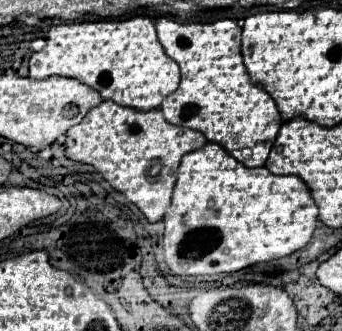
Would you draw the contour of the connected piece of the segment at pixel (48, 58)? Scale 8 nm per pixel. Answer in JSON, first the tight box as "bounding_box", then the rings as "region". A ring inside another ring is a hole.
{"bounding_box":[29,16,179,110],"region":[[[133,16],[127,20],[69,22],[49,30],[47,46],[29,60],[29,76],[43,80],[49,76],[77,78],[119,106],[135,110],[155,110],[179,86],[179,66],[161,48],[153,20]]]}

